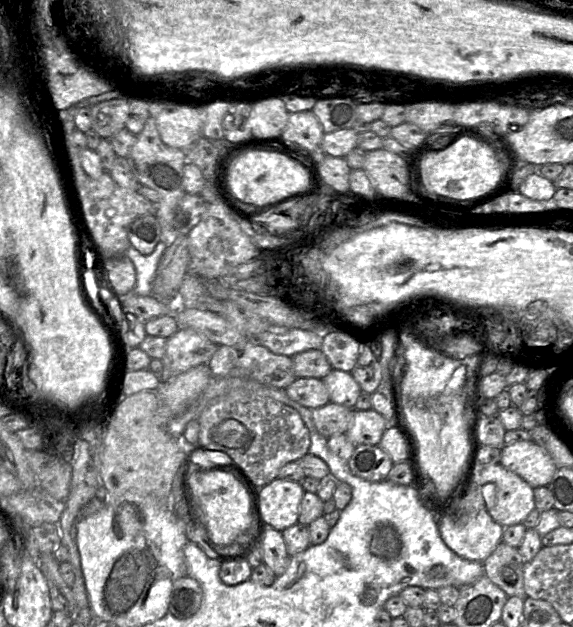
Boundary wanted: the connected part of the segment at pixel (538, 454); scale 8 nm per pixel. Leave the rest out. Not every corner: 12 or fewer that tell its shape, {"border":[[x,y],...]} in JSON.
{"border":[[534,441],[501,448],[499,462],[532,488],[557,467]]}

